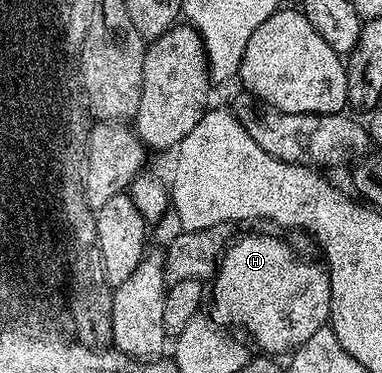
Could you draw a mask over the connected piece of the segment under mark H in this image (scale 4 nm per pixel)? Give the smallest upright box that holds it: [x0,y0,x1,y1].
[210,235,332,357]

